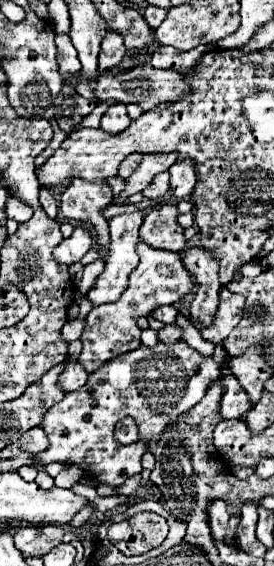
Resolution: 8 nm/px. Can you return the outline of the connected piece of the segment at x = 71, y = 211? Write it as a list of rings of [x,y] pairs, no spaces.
[[[72,179],[70,187],[62,193],[60,211],[70,221],[90,223],[98,231],[96,245],[100,247],[100,251],[108,251],[108,221],[102,211],[112,203],[112,199],[112,189],[104,181]]]

